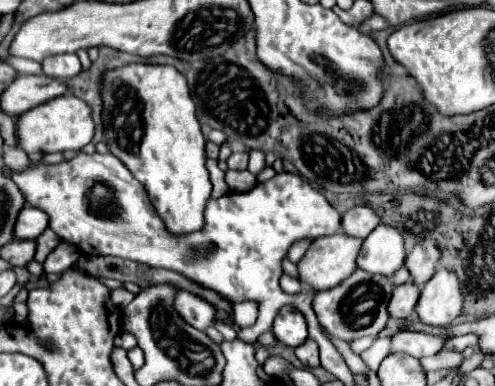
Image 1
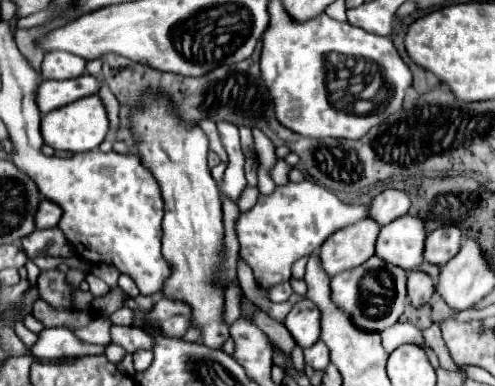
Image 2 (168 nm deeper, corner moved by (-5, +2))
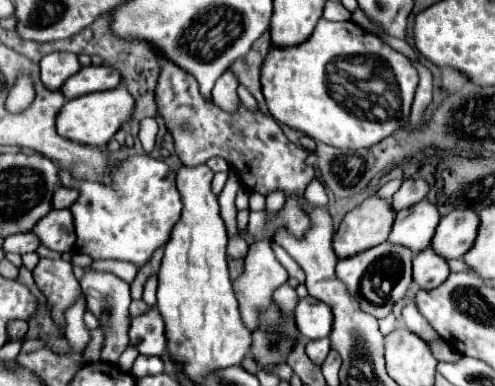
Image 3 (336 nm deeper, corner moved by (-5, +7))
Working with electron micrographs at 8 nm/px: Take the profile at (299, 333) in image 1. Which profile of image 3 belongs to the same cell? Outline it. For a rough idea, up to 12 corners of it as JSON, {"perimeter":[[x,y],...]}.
{"perimeter":[[307,295],[295,307],[295,321],[305,339],[331,333],[329,305]]}

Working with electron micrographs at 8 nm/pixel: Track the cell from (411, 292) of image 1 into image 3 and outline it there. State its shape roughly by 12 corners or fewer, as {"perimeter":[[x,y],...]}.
{"perimeter":[[431,247],[413,259],[413,281],[435,289],[449,277],[447,261]]}

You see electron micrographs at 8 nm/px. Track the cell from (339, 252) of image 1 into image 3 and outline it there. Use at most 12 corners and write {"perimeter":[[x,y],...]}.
{"perimeter":[[377,195],[343,217],[333,237],[337,257],[383,243],[395,211]]}

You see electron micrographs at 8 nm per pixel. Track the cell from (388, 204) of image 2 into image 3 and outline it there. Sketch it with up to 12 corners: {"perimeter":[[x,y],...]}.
{"perimeter":[[405,179],[393,195],[395,211],[423,201],[429,193],[425,179]]}

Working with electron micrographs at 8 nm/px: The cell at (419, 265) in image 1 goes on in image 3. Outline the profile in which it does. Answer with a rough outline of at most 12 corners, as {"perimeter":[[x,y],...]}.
{"perimeter":[[453,209],[437,225],[431,247],[459,259],[473,247],[479,215]]}

